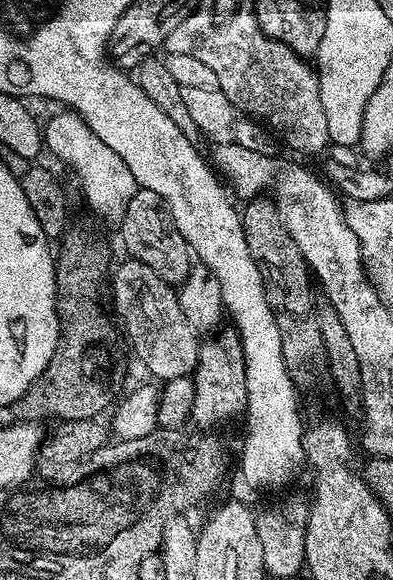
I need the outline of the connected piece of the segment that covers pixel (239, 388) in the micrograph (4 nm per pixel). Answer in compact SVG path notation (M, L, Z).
M221 327L201 343L198 366L191 379L195 386L191 415L198 423L205 424L205 429L212 430L215 424L224 424L235 416L245 415L248 407L246 358L235 327Z

